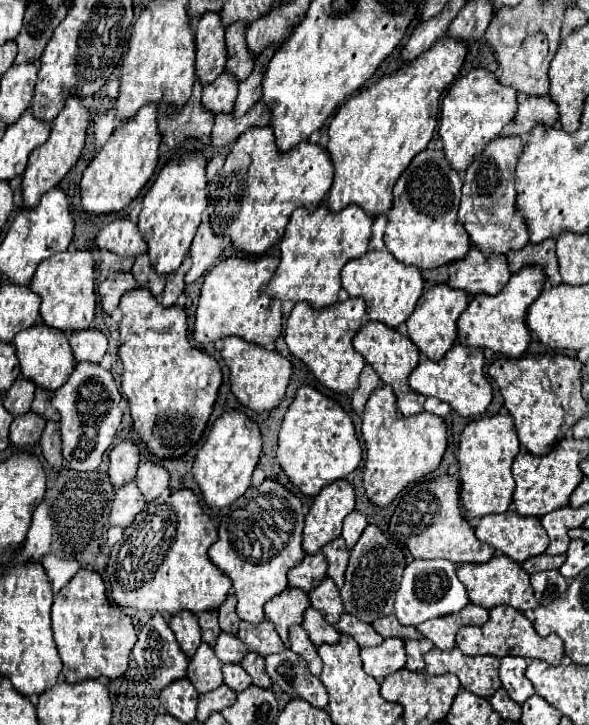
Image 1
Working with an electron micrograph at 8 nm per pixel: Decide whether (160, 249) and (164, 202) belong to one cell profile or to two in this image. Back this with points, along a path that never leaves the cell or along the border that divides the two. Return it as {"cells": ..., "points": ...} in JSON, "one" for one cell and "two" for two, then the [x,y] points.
{"cells":"one","points":[[157,241]]}

